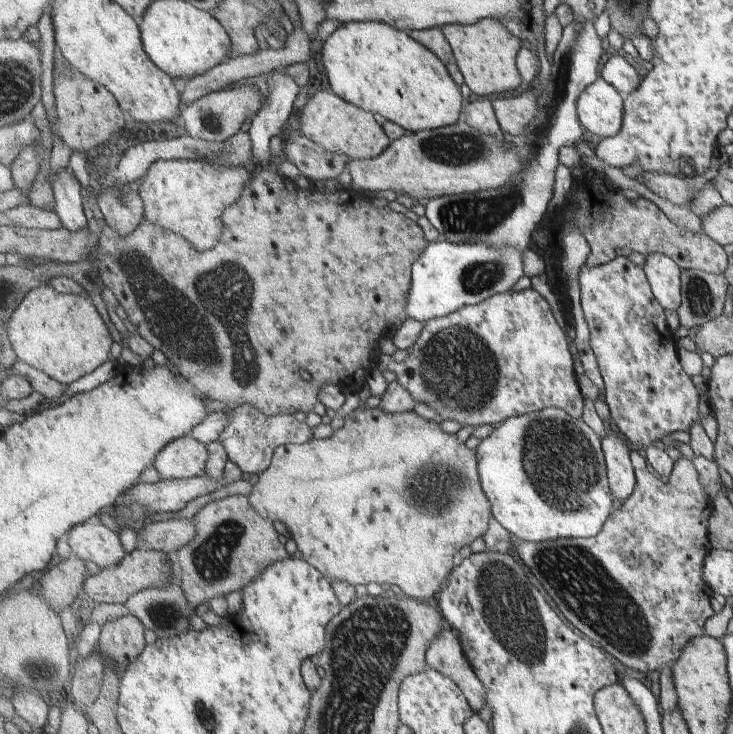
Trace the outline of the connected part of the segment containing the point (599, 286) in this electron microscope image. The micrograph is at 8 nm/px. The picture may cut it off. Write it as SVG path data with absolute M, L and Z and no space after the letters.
M615 257L610 263L605 263L603 266L590 267L589 265L583 265L579 272L580 289L582 307L584 310L585 318L590 324L591 340L593 350L598 358L598 365L605 383L604 400L609 405L612 420L618 426L621 434L629 441L634 448L647 449L651 447L653 442L661 440L663 436L673 434L677 430L681 432L690 432L690 428L700 420L699 418L699 392L693 384L693 378L683 370L681 362L679 362L679 354L677 353L676 340L674 334L668 325L666 317L666 310L664 306L655 298L654 291L651 288L651 283L645 274L644 267L637 266L631 260L627 260L626 257Z

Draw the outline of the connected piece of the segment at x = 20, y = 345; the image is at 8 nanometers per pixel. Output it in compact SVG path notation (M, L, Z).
M34 288L24 299L20 300L20 305L8 320L7 336L17 358L45 371L64 386L79 380L85 374L95 372L100 364L112 360L111 346L115 341L105 320L101 318L99 310L95 308L95 304L91 303L91 299L63 294L52 288Z

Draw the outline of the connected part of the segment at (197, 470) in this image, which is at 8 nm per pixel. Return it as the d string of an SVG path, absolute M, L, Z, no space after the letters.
M192 434L170 442L159 453L154 464L161 478L193 478L206 474L210 459L209 445L203 444Z

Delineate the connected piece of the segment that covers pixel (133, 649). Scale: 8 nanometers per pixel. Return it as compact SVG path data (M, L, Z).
M125 615L102 627L98 654L109 656L122 671L131 661L141 656L146 647L146 626L137 616Z

